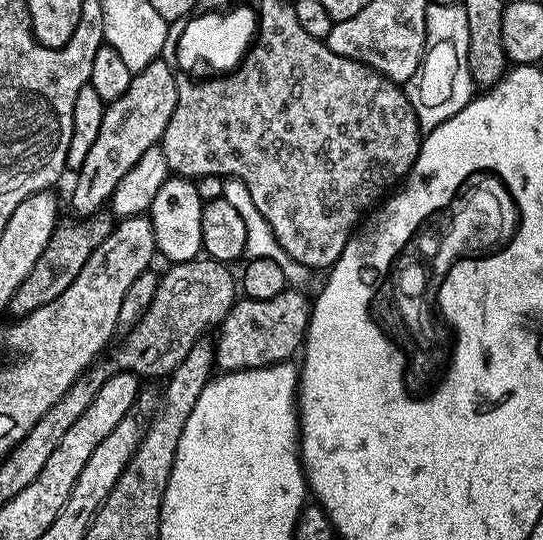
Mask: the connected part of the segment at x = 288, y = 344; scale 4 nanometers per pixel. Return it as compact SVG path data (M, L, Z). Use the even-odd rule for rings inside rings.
M286 288L279 292L279 296L271 296L271 300L251 300L242 297L234 302L229 309L229 315L224 322L220 323L221 330L215 337L215 366L218 371L228 372L231 370L254 370L264 366L274 366L280 362L288 362L294 356L293 353L302 349L305 340L305 331L309 329L309 312L311 309L310 299L301 295L302 291L297 288Z

